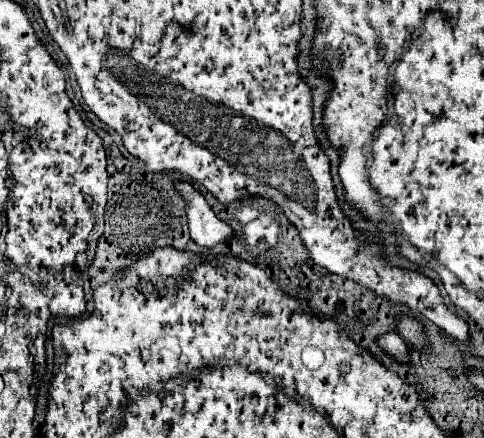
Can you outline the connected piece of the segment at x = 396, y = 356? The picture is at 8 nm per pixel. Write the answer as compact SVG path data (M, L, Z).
M383 334L377 338L377 346L391 356L397 364L409 364L409 348L397 334Z

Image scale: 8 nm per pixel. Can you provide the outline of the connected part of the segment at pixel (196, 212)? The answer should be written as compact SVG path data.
M177 184L179 194L187 200L187 216L189 216L189 230L191 238L203 246L203 248L213 248L217 244L225 244L235 236L235 230L219 220L205 198L191 186L191 184Z

